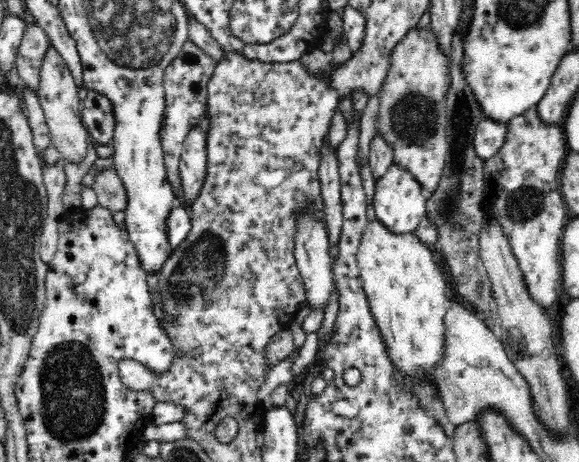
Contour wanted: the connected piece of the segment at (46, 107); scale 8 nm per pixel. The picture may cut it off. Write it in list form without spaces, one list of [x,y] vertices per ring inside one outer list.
[[[53,45],[47,50],[40,69],[38,100],[48,123],[52,146],[63,155],[64,160],[77,162],[85,153],[89,135],[81,121],[81,101],[78,98],[77,83],[65,60]]]

